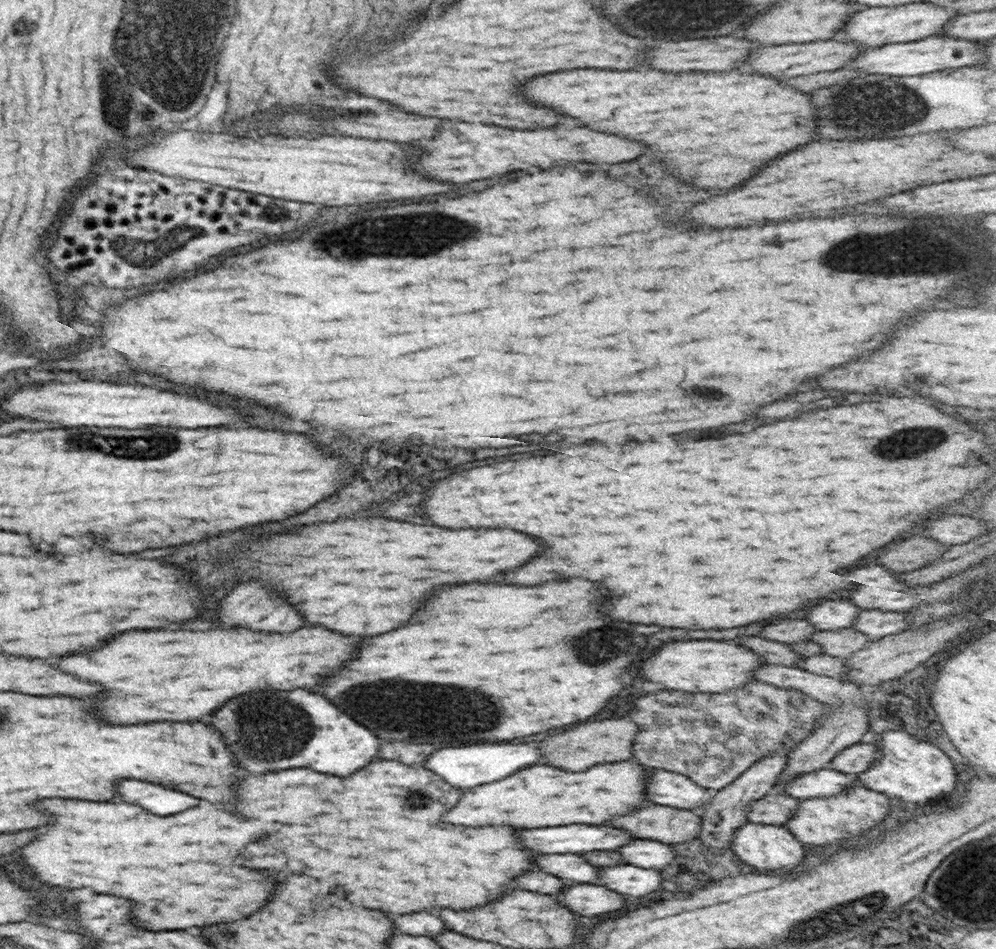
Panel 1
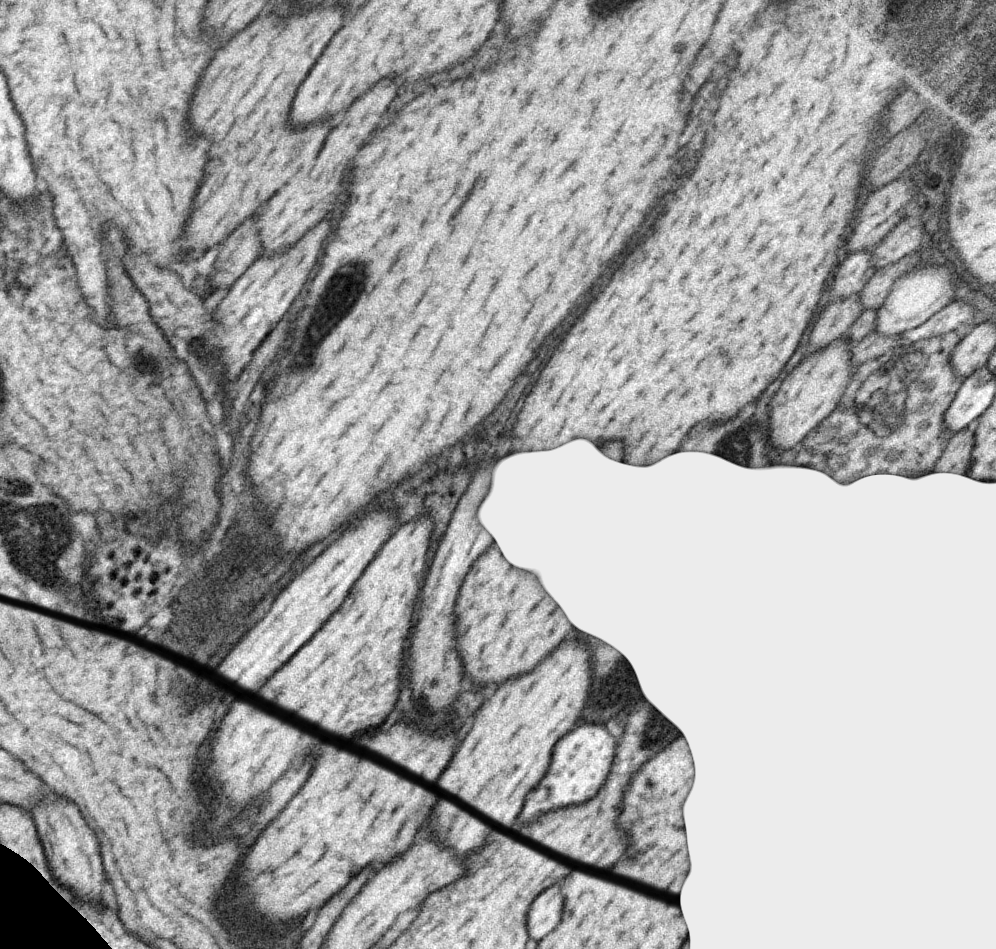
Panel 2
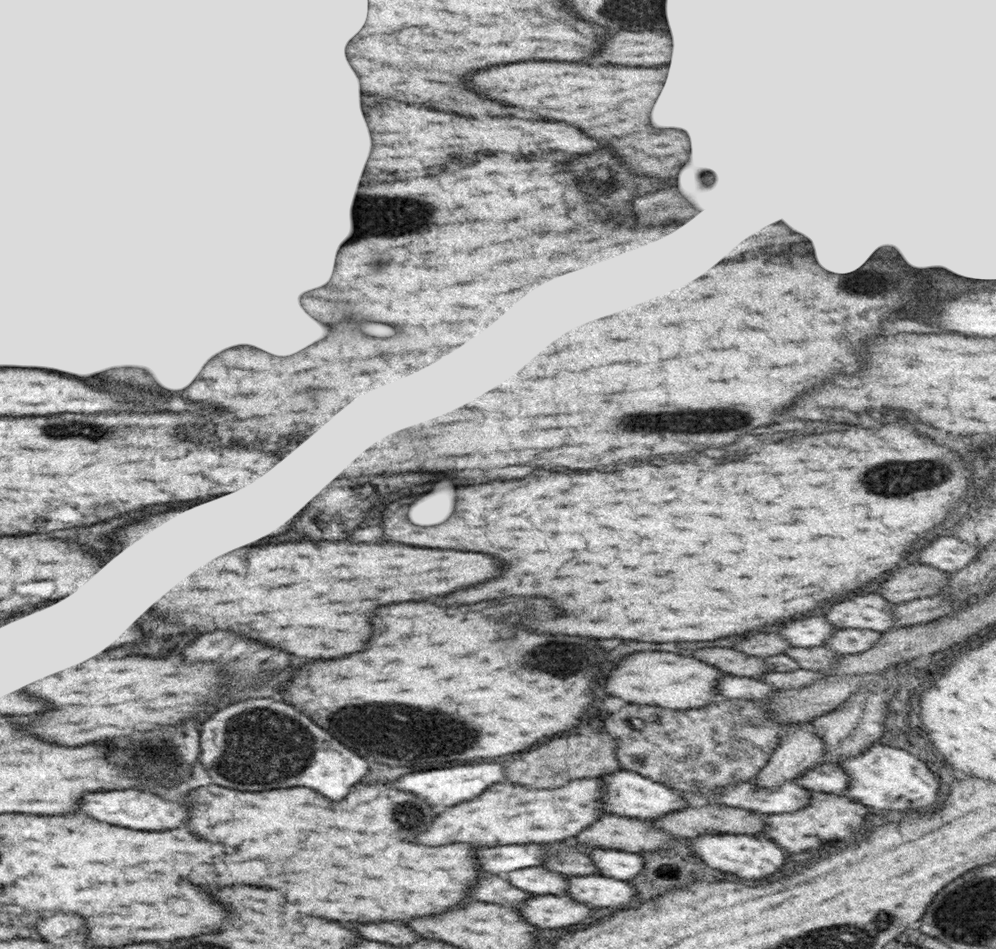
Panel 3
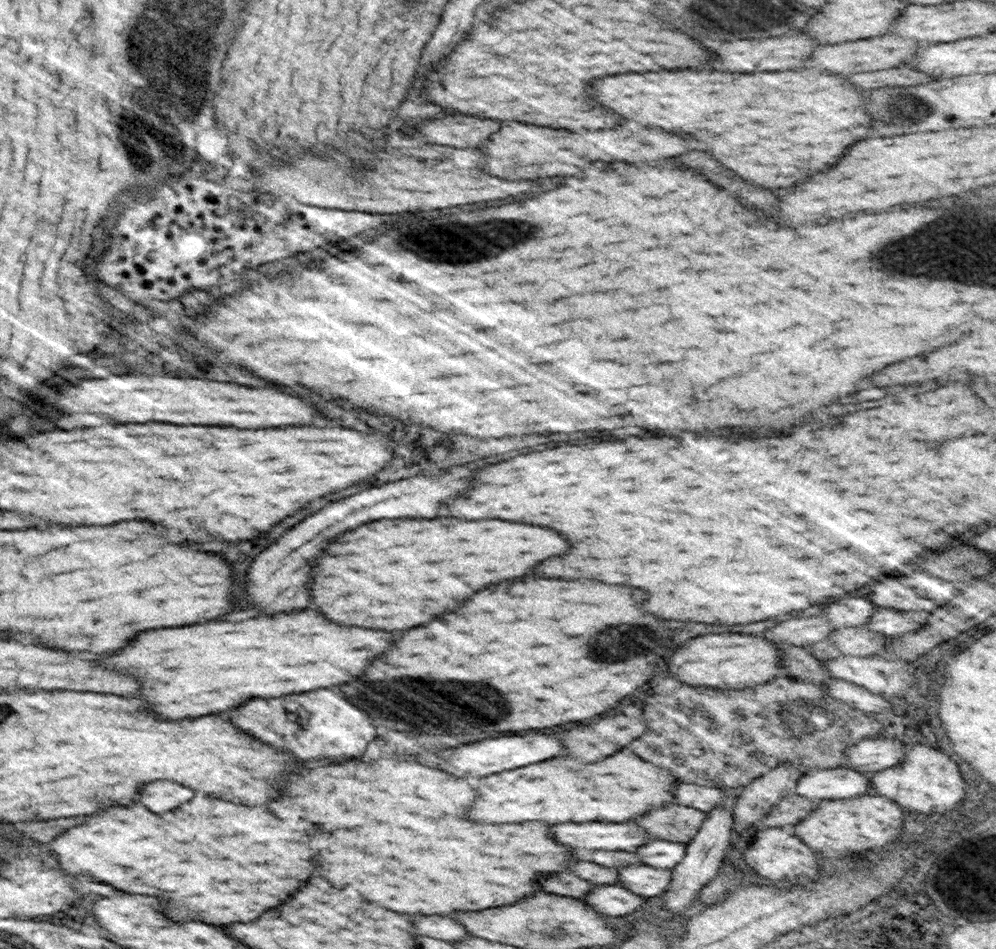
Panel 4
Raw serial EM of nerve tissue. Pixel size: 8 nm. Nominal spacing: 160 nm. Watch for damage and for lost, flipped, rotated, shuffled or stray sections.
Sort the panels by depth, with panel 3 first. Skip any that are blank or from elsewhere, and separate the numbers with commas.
3, 1, 4, 2

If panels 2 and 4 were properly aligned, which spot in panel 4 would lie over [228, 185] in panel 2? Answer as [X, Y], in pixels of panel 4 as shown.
[549, 80]

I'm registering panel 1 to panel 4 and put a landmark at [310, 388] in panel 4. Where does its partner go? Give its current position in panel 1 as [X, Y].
[298, 384]

